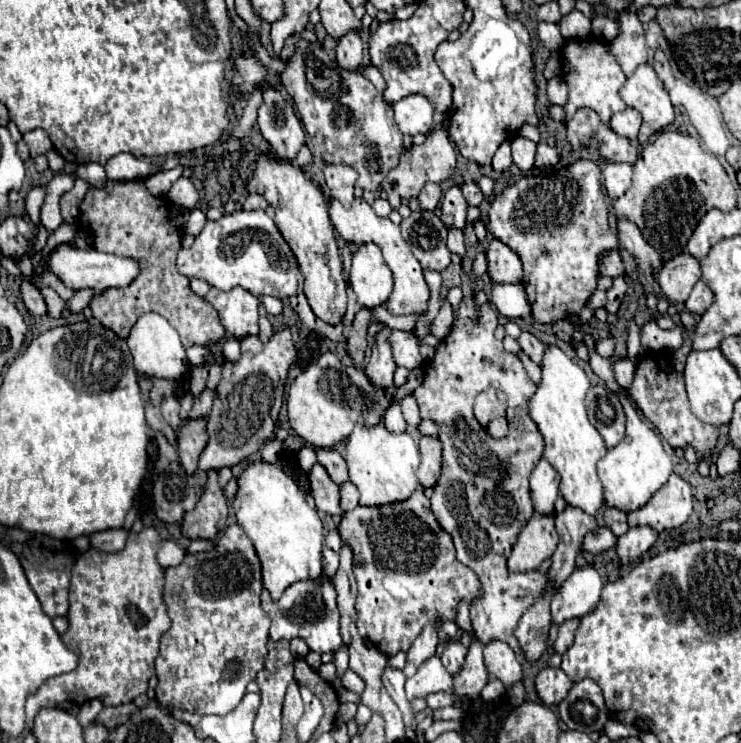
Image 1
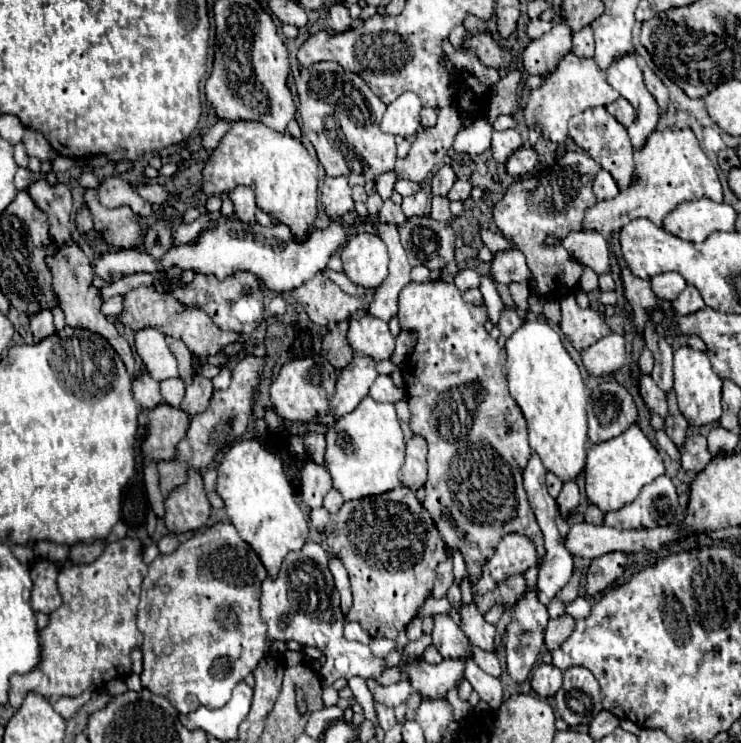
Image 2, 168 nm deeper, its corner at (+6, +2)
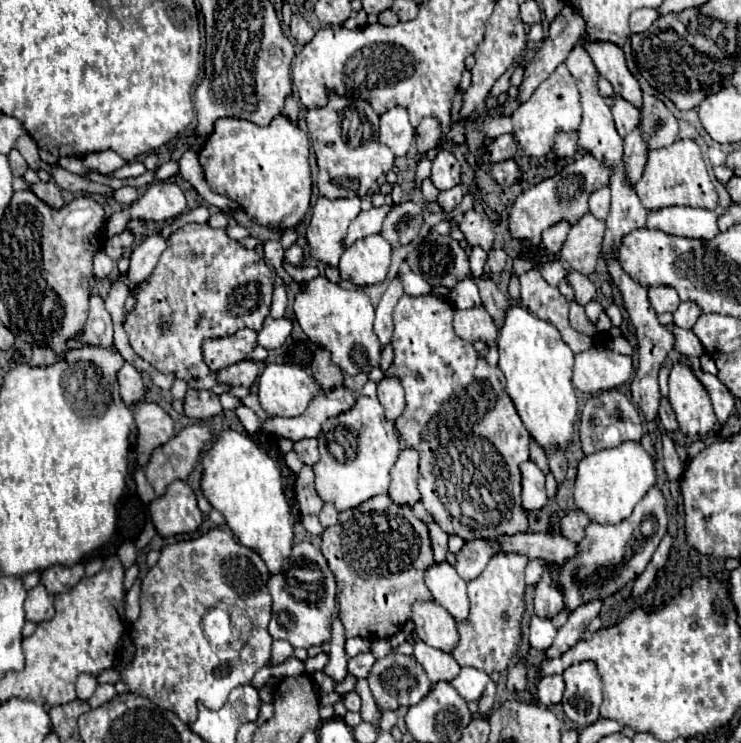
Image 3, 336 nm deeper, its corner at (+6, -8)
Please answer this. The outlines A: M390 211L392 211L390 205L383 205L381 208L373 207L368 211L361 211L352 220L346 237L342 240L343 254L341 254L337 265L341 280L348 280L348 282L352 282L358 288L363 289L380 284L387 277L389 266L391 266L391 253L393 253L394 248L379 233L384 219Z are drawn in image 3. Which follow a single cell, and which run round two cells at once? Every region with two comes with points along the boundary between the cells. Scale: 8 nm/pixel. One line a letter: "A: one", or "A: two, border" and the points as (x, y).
A: two, border (378, 233), (371, 233), (356, 239), (343, 249)

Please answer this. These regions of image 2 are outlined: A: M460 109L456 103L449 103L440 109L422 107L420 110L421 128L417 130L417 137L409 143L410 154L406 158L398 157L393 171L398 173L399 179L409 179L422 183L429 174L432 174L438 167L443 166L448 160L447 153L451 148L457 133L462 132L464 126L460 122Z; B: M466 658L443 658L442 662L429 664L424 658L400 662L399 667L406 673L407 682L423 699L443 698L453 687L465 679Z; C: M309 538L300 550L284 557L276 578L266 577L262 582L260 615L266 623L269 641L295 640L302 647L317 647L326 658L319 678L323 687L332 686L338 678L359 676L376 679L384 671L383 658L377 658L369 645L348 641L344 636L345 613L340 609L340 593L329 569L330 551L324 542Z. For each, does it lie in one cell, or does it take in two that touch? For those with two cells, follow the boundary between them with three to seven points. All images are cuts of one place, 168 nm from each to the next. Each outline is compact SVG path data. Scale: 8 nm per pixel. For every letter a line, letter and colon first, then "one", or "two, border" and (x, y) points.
A: two, border (437, 109), (435, 124), (431, 127), (421, 127)
B: one
C: one

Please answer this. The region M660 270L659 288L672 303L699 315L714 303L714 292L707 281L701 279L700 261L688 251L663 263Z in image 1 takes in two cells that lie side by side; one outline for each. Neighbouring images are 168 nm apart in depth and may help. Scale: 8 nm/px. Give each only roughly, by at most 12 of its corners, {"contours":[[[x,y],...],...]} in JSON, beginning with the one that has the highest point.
{"contours":[[[688,251],[663,263],[659,288],[672,303],[685,304],[702,277]],[[696,281],[685,307],[704,314],[714,303],[714,292],[707,281]]]}

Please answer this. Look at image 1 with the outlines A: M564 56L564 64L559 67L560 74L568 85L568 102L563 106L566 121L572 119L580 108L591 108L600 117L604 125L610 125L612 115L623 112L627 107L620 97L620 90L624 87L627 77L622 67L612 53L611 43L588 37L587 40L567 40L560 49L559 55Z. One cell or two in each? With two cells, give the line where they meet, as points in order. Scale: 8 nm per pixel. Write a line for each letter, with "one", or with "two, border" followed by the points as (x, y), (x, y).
A: one

